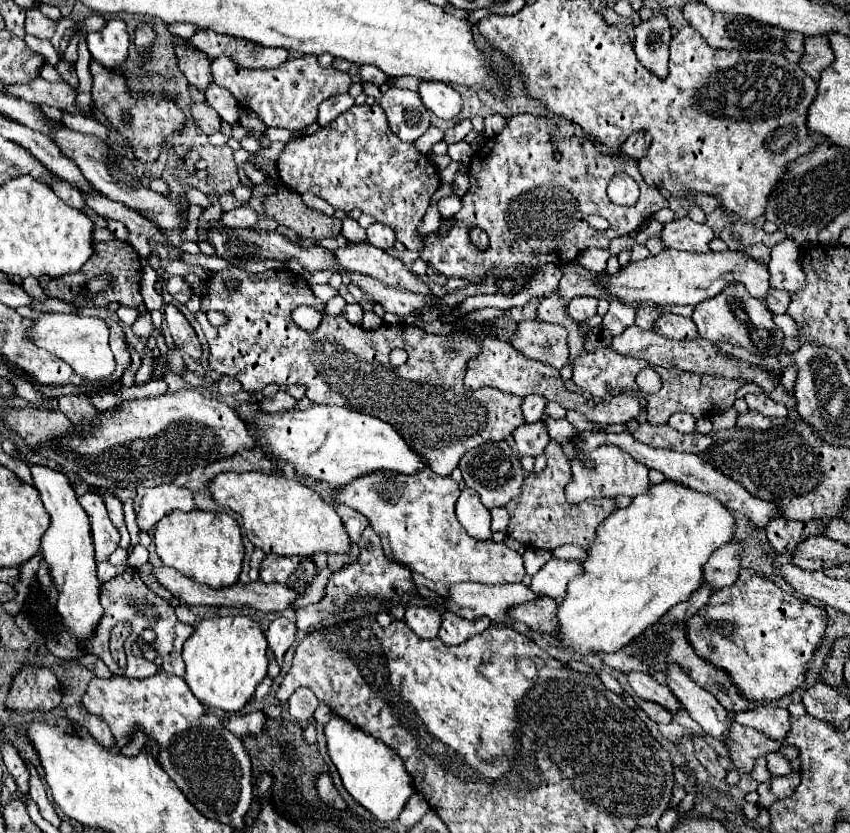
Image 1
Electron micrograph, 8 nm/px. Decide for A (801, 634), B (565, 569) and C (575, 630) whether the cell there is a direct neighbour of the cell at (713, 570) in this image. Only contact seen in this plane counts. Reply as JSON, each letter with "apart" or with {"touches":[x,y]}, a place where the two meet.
{"A":{"touches":[731,584]},"B":"apart","C":{"touches":[708,559]}}

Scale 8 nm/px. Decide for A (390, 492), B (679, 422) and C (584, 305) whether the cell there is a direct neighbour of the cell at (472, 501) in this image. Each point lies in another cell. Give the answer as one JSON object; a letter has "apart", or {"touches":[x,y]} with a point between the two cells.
{"A":{"touches":[462,525]},"B":"apart","C":"apart"}

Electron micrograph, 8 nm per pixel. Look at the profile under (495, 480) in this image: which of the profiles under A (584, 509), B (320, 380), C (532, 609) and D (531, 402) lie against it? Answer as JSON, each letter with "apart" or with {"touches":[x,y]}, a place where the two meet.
{"A":{"touches":[520,491]},"B":{"touches":[479,446]},"C":"apart","D":"apart"}

